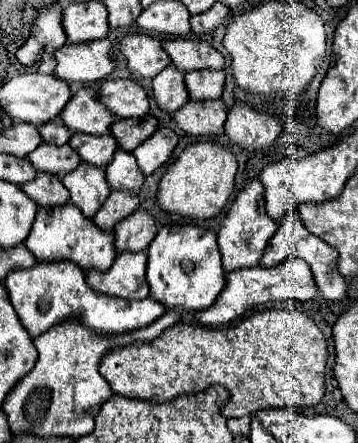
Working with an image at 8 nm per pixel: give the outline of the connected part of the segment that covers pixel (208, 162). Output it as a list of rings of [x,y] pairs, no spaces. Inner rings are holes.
[[[197,142],[187,146],[181,156],[167,168],[159,182],[157,204],[163,212],[177,214],[189,220],[209,220],[227,204],[235,188],[237,160],[229,148],[213,142]]]

